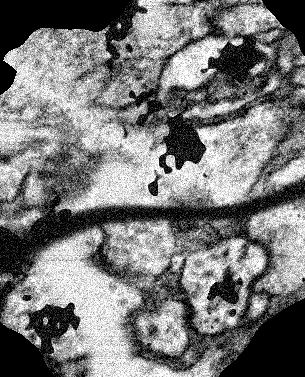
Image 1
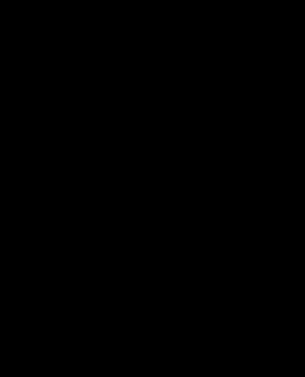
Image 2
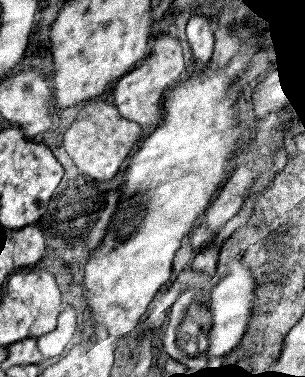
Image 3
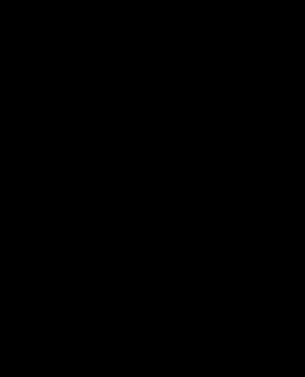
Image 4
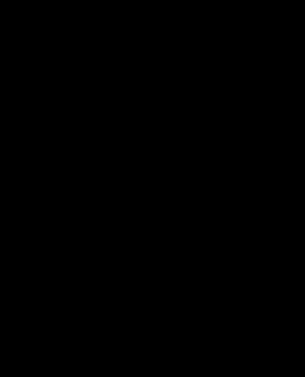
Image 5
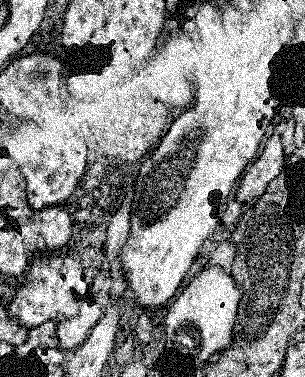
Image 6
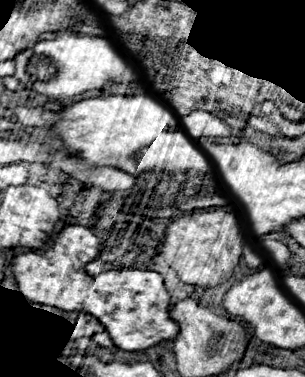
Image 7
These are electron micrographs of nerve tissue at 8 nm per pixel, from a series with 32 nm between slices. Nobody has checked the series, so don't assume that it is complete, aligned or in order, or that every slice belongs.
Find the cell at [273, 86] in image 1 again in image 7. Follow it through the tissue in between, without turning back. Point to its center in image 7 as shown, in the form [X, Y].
[68, 65]

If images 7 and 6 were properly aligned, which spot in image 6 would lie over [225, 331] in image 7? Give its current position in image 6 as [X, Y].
[51, 75]

